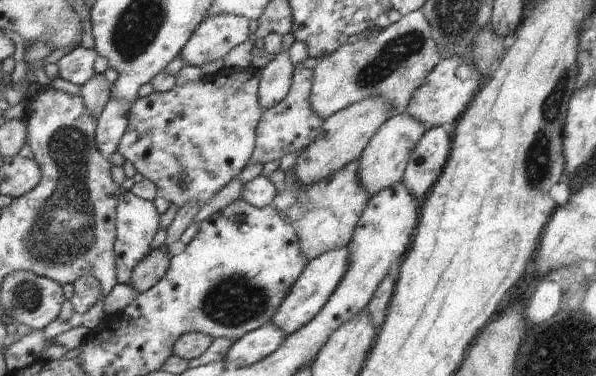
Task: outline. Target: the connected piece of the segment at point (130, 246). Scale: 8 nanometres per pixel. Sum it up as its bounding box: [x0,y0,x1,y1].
[115,191,160,283]

